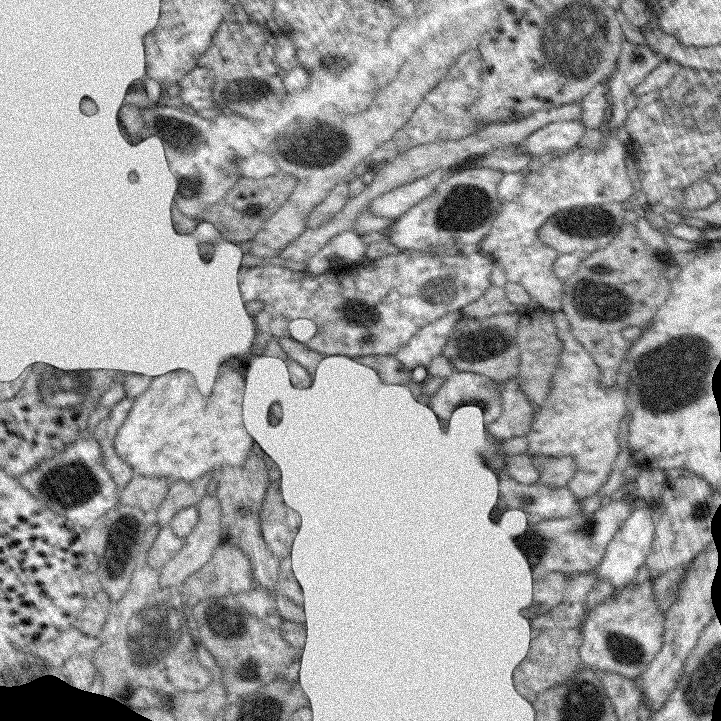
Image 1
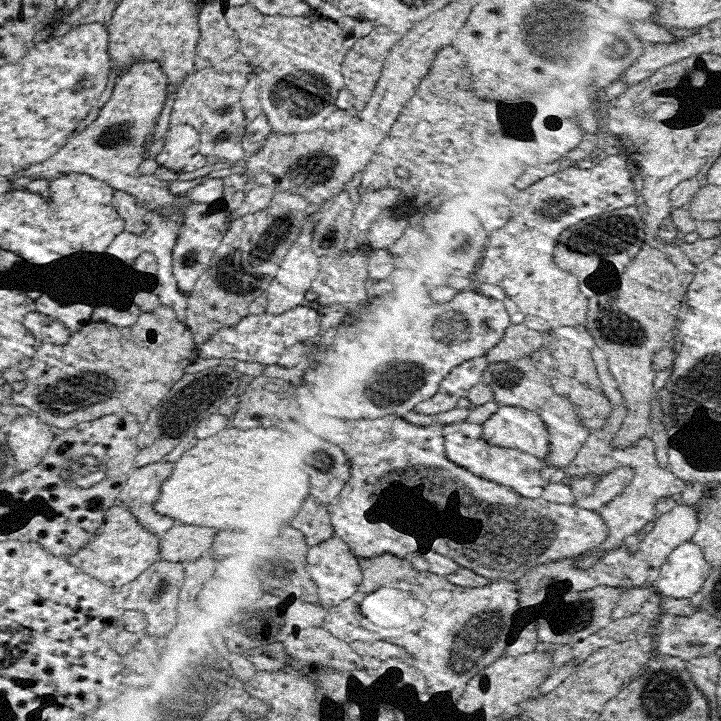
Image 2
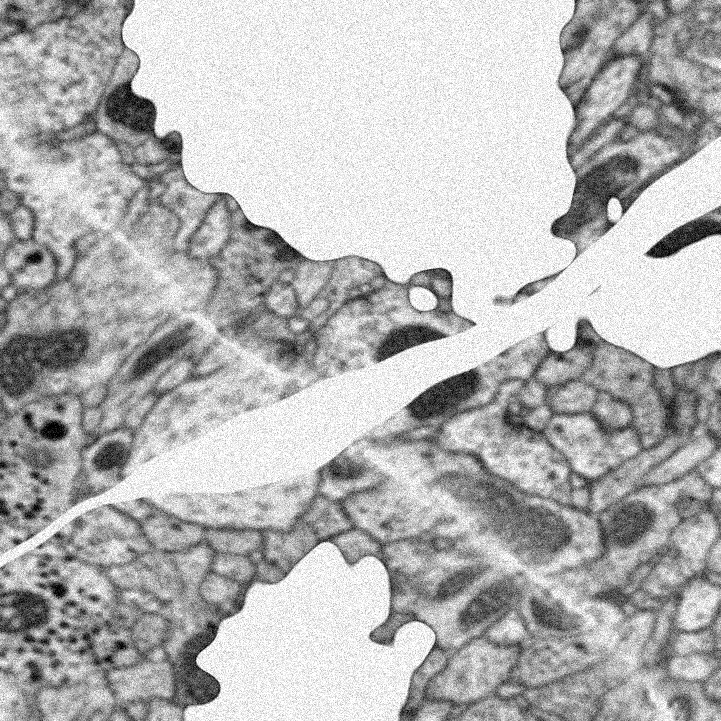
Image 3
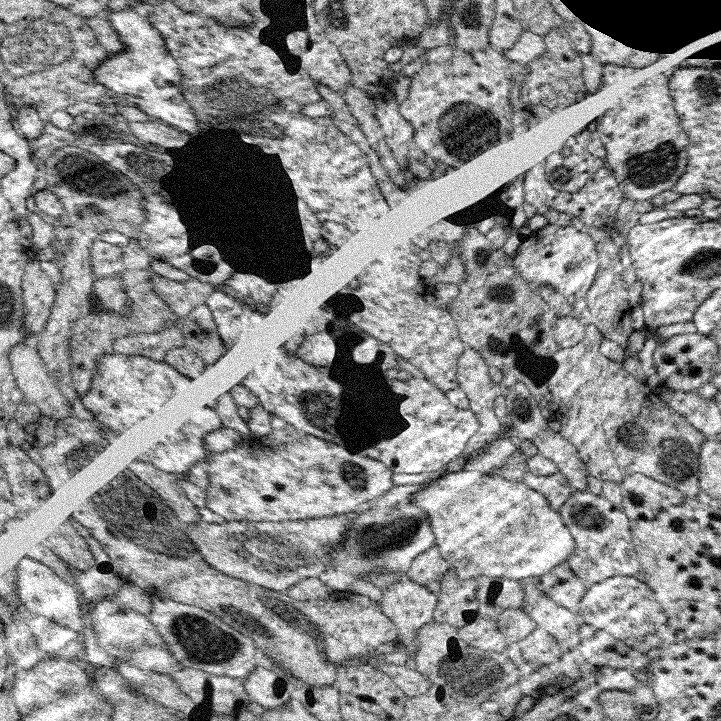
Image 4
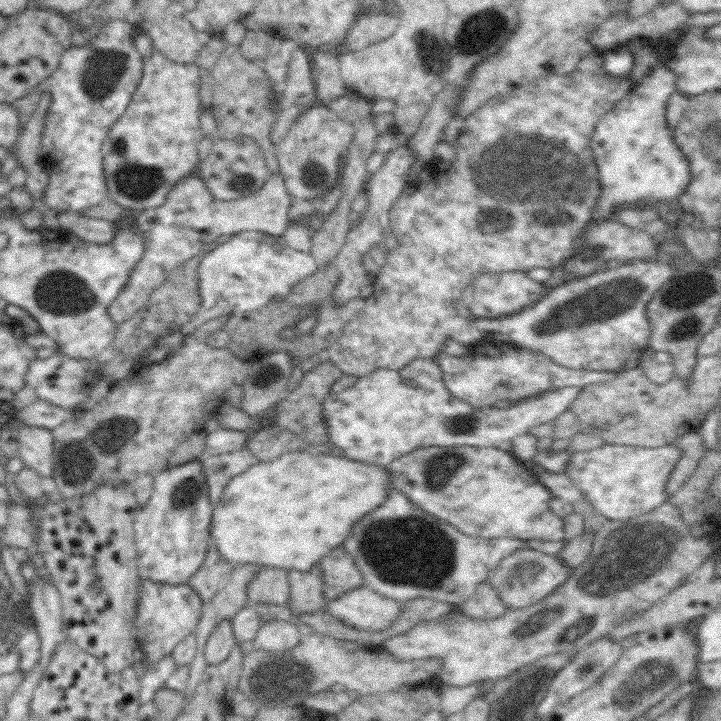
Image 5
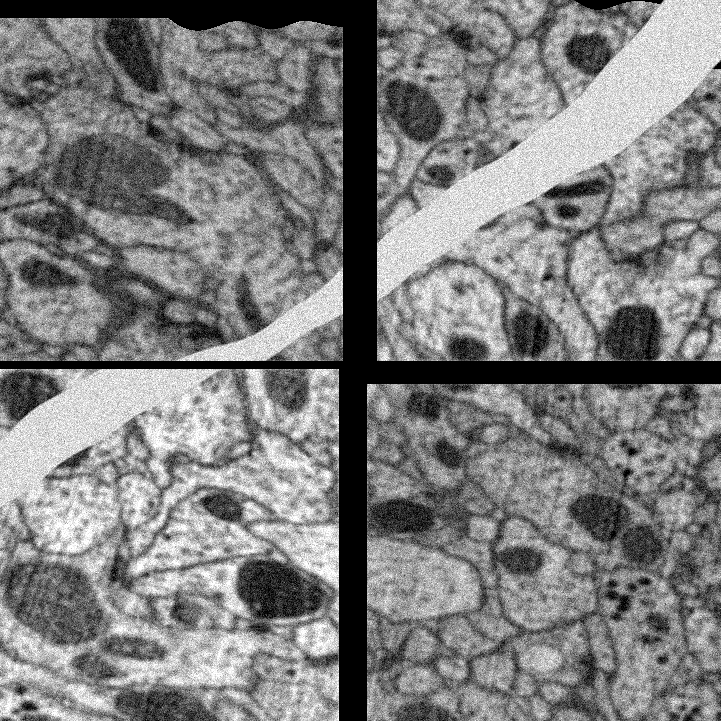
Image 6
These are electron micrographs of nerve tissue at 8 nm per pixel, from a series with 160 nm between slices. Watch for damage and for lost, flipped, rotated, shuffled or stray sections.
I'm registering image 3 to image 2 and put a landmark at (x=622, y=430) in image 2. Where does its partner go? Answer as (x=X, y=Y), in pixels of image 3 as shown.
(x=653, y=437)

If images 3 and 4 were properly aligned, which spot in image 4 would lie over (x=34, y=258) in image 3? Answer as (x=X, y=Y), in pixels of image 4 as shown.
(x=687, y=348)

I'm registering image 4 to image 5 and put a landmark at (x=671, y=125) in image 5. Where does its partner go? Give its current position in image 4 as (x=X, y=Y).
(x=92, y=31)

